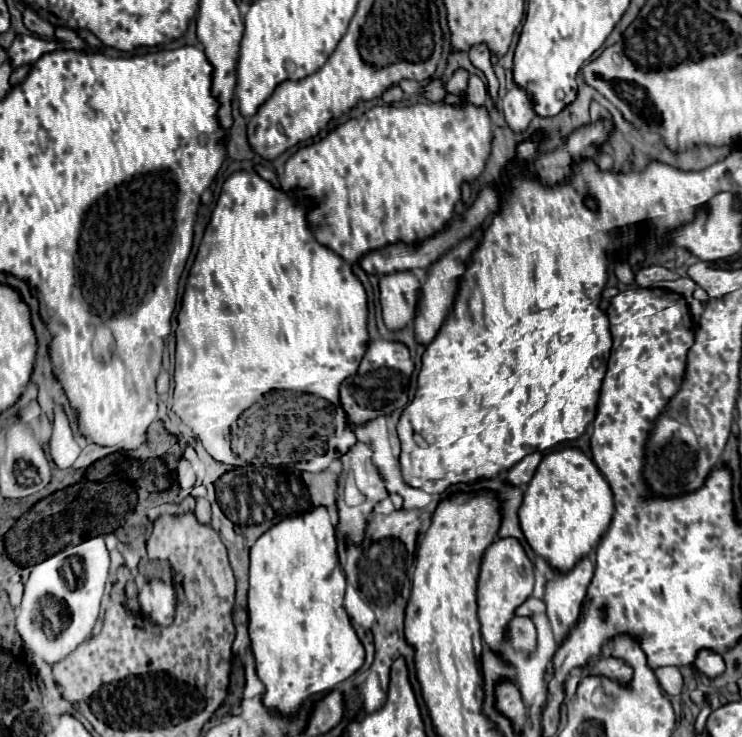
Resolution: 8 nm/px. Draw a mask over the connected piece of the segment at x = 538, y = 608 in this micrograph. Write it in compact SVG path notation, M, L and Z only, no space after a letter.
M529 597L525 603L521 603L517 609L515 609L515 615L535 615L535 613L543 613L545 611L545 605L541 599L535 599L535 597Z

